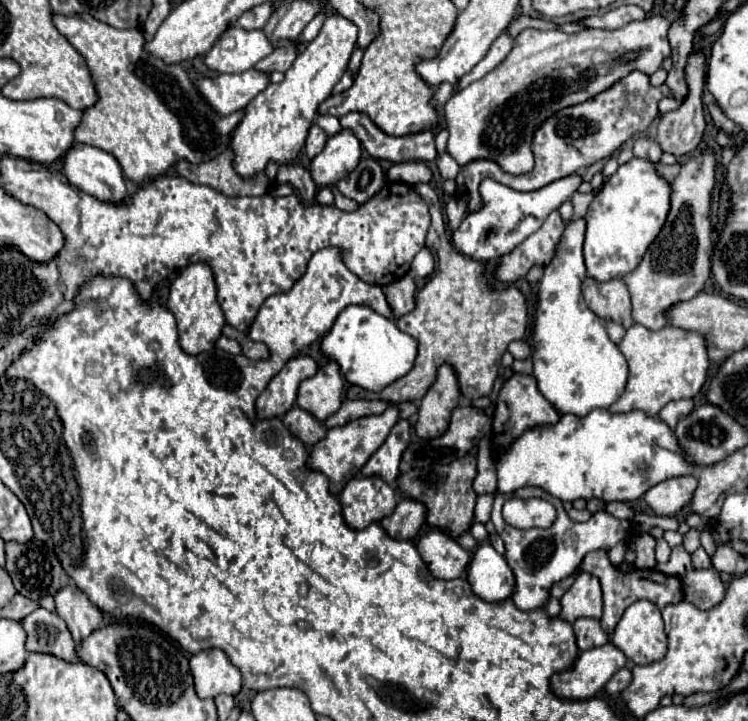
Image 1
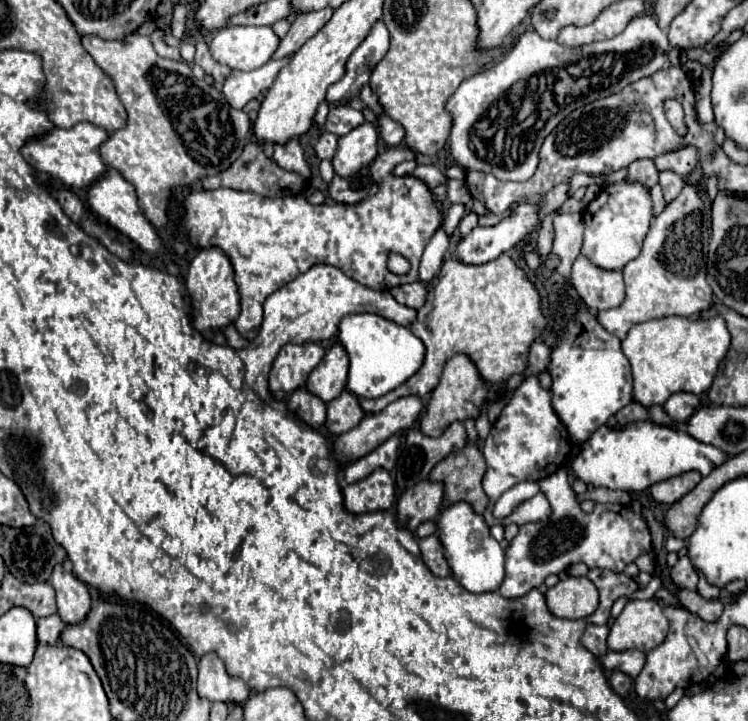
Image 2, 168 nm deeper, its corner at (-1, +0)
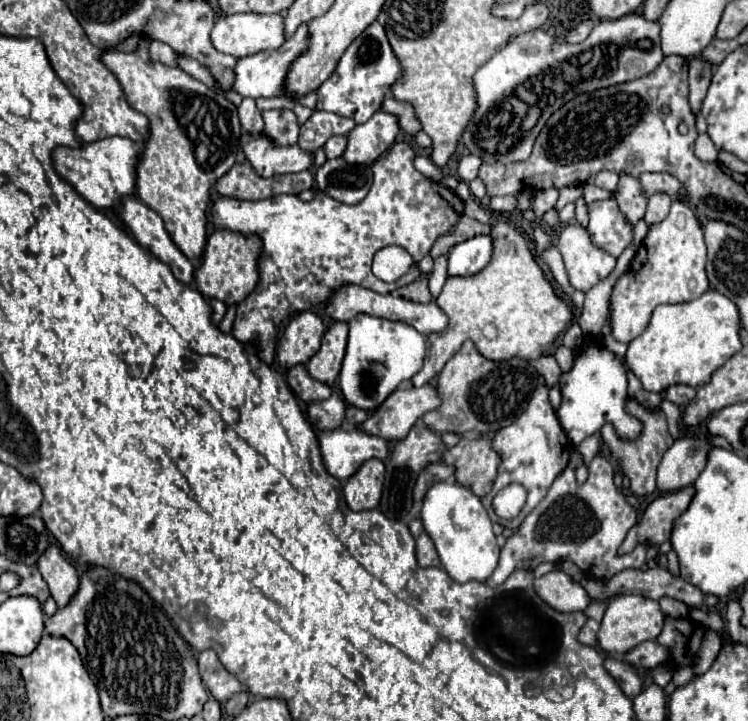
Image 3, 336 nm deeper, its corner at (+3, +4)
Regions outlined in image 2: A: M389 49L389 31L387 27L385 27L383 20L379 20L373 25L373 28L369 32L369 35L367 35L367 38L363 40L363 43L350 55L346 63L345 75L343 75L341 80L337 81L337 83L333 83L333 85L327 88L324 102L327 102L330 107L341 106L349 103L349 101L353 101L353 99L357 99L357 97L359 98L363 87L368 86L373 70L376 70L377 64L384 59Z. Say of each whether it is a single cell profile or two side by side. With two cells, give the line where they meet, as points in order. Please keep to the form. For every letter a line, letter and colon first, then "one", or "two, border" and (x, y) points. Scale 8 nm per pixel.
A: one

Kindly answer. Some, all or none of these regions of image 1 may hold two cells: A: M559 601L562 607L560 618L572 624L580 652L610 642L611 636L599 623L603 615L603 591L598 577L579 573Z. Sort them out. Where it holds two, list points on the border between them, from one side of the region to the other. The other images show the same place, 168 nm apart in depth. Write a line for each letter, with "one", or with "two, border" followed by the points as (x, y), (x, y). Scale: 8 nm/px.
A: two, border (598, 620), (581, 616), (571, 623)

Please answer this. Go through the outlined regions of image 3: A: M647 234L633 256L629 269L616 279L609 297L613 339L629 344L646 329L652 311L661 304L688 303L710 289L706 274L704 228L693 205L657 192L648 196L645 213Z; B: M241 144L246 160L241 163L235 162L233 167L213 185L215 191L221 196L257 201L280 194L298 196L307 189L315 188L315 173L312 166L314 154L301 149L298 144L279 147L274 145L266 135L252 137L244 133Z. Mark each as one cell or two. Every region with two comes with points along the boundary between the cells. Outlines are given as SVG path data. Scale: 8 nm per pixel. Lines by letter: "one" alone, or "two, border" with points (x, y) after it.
A: two, border (674, 198), (666, 215), (659, 221), (648, 225)
B: two, border (246, 160), (249, 161), (259, 174), (266, 177), (273, 174), (312, 169)

